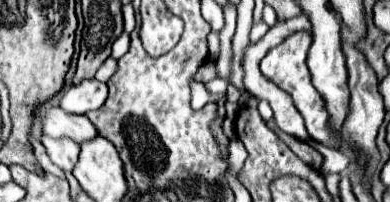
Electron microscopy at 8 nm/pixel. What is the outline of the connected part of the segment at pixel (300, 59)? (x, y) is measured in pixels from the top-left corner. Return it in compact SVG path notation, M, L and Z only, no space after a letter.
M299 31L288 36L281 44L272 48L267 52L267 56L260 62L260 70L267 80L271 80L273 84L277 84L281 90L285 90L291 98L295 108L303 114L307 132L311 138L327 144L327 146L335 146L335 132L331 130L331 118L329 112L325 108L325 100L323 96L315 90L315 86L311 84L311 76L309 76L309 68L305 64L305 58L309 50L309 32Z

